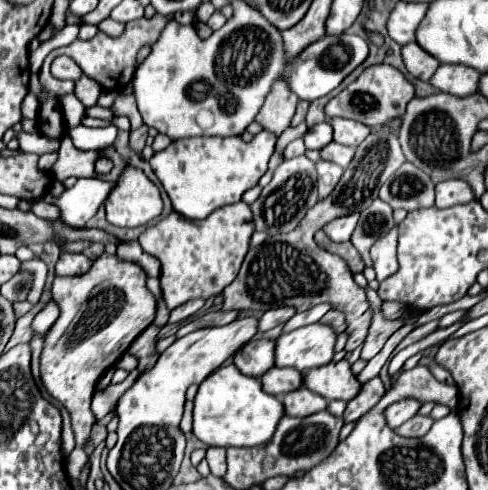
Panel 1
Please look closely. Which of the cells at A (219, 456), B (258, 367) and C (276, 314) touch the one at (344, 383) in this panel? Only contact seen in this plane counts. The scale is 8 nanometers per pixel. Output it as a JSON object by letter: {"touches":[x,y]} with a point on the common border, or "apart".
{"A":"apart","B":"apart","C":"apart"}

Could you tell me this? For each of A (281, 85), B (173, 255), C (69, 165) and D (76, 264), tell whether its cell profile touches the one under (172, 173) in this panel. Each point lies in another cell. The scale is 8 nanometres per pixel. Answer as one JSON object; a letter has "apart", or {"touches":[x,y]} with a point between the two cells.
{"A":{"touches":[269,131]},"B":{"touches":[208,215]},"C":"apart","D":"apart"}

